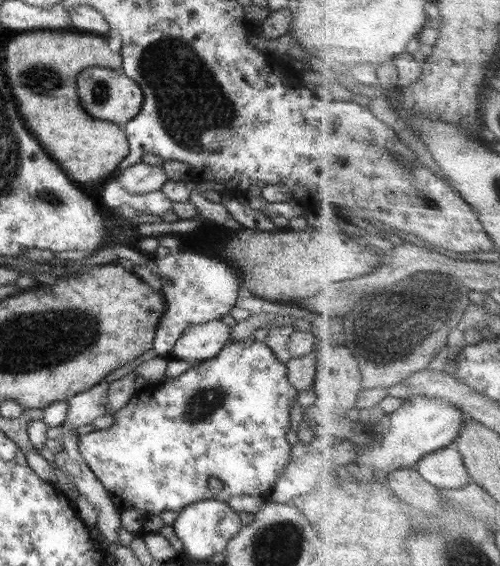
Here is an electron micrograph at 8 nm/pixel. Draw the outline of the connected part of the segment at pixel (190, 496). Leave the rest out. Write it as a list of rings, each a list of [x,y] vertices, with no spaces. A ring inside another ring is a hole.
[[[248,339],[226,343],[226,346],[214,358],[196,363],[196,366],[191,366],[180,376],[167,378],[159,383],[158,389],[154,390],[152,394],[150,392],[146,394],[142,390],[134,392],[130,400],[112,415],[114,416],[113,426],[107,429],[96,429],[93,432],[78,436],[78,448],[88,468],[105,487],[120,514],[134,507],[141,510],[144,518],[148,515],[158,515],[164,511],[180,511],[182,508],[202,500],[218,500],[226,503],[228,499],[235,496],[262,497],[262,494],[268,494],[274,483],[282,477],[282,474],[286,473],[286,466],[291,459],[291,448],[293,446],[288,442],[287,432],[293,426],[293,422],[307,422],[311,419],[307,412],[306,398],[288,380],[287,366],[269,346],[266,346],[265,342],[256,340],[248,342]],[[210,478],[217,478],[222,481],[222,490],[219,492],[210,490]]]

